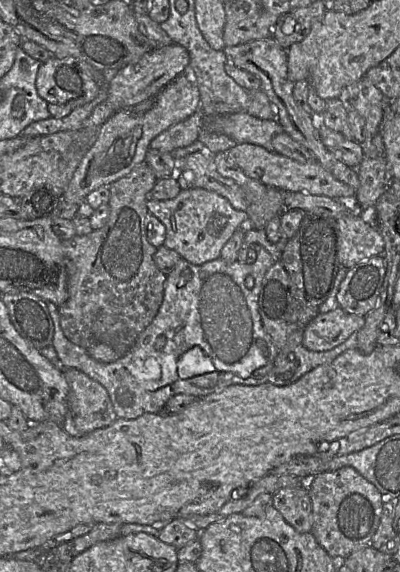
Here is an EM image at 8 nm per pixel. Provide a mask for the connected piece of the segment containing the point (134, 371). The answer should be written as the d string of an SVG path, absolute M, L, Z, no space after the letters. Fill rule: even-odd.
M246 226L244 232L244 242L252 245L257 253L255 262L252 264L239 261L226 262L219 257L201 265L193 265L181 258L166 276L163 301L156 316L139 335L130 351L117 361L112 363L96 361L89 356L87 350L70 342L61 329L58 306L52 302L47 302L48 312L54 325L52 345L39 351L54 365L77 369L100 383L108 392L117 418L133 420L144 413L165 412L167 401L177 394L201 398L236 384L257 386L271 383L276 386L286 386L315 367L332 362L346 350L356 349L357 332L328 351L311 351L302 344L285 350L276 348L263 327L258 311L258 299L264 276L274 262L280 259L288 239L281 238L277 243L271 243L267 239L265 228L255 229ZM247 276L254 278L252 289L248 289L245 285Z

